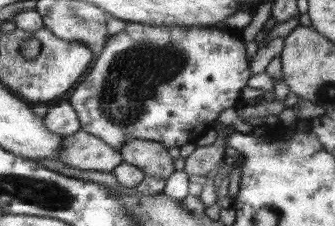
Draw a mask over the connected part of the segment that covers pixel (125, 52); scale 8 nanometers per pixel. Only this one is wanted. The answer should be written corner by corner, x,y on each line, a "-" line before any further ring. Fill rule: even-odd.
126,24
126,30
109,36
102,55
70,96
70,105
78,115
81,129
120,152
123,144
131,138
161,142
168,149
196,142
196,138
202,136
198,132
210,128
220,112
236,107
242,88
252,77
244,42
236,36
238,34
234,34
234,29

